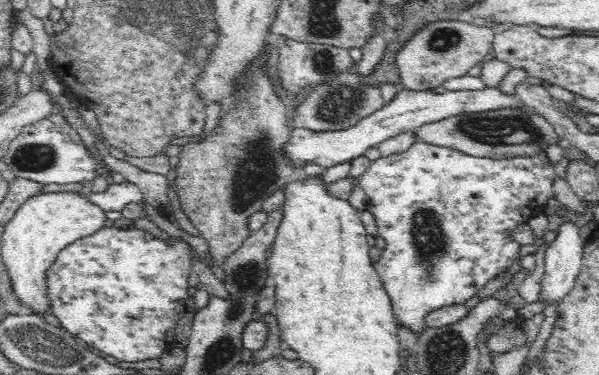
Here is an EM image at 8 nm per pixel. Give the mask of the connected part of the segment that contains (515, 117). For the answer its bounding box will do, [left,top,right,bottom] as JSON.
[415,101,559,159]

